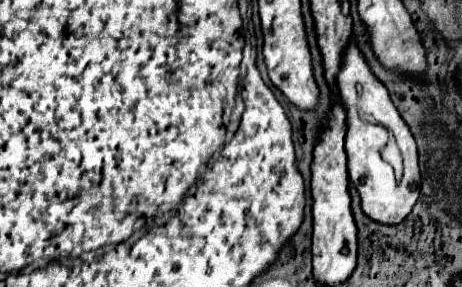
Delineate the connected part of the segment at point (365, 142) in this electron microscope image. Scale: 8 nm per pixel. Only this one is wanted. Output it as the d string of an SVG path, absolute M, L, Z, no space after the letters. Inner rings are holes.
M350 40L348 48L344 50L342 68L338 72L338 90L348 114L348 132L346 132L348 174L350 182L360 194L362 212L370 216L370 220L376 220L378 224L400 224L412 212L420 196L420 168L418 168L416 142L410 128L398 114L396 106L392 104L388 90L384 88L382 82L376 80L376 76L364 62L366 60L358 50L356 42ZM390 136L394 136L404 156L404 178L400 184L396 184L392 166L380 158L380 150L386 146Z

